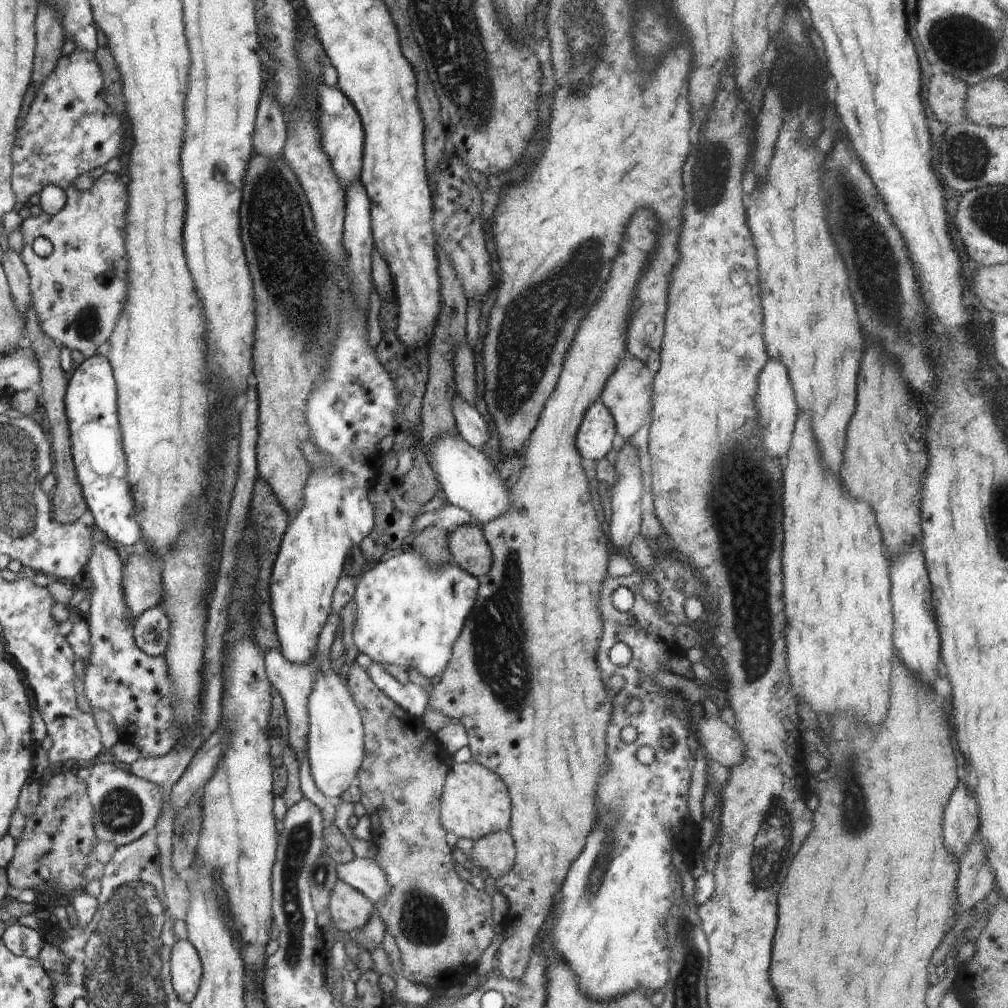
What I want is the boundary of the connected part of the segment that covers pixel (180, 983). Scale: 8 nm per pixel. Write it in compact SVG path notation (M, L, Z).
M187 939L176 941L171 952L171 981L176 994L190 1004L199 989L203 968L198 951Z

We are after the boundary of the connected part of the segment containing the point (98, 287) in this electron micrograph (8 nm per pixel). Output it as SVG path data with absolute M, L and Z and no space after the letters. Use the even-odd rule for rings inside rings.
M104 171L88 190L79 191L72 186L65 193L66 204L60 212L49 215L42 211L38 216L31 215L21 222L21 257L29 274L31 304L35 308L41 329L61 347L78 350L84 358L88 358L101 344L107 342L126 300L127 260L124 233L130 192L127 184L116 173ZM40 236L48 238L52 243L53 250L48 257L40 257L32 249L34 240Z

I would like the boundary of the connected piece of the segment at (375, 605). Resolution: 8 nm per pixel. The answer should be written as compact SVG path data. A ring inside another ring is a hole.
M407 546L377 562L372 570L360 574L355 595L356 619L353 639L359 652L367 654L374 662L385 667L395 664L406 670L412 665L422 676L440 675L448 664L453 644L460 634L467 614L473 609L479 589L479 580L462 570L457 564L426 565L423 558Z

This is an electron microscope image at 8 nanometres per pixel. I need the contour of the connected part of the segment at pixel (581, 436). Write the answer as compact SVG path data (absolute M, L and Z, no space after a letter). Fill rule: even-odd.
M594 401L584 413L575 434L583 460L594 462L608 454L617 435L614 419L603 402Z

